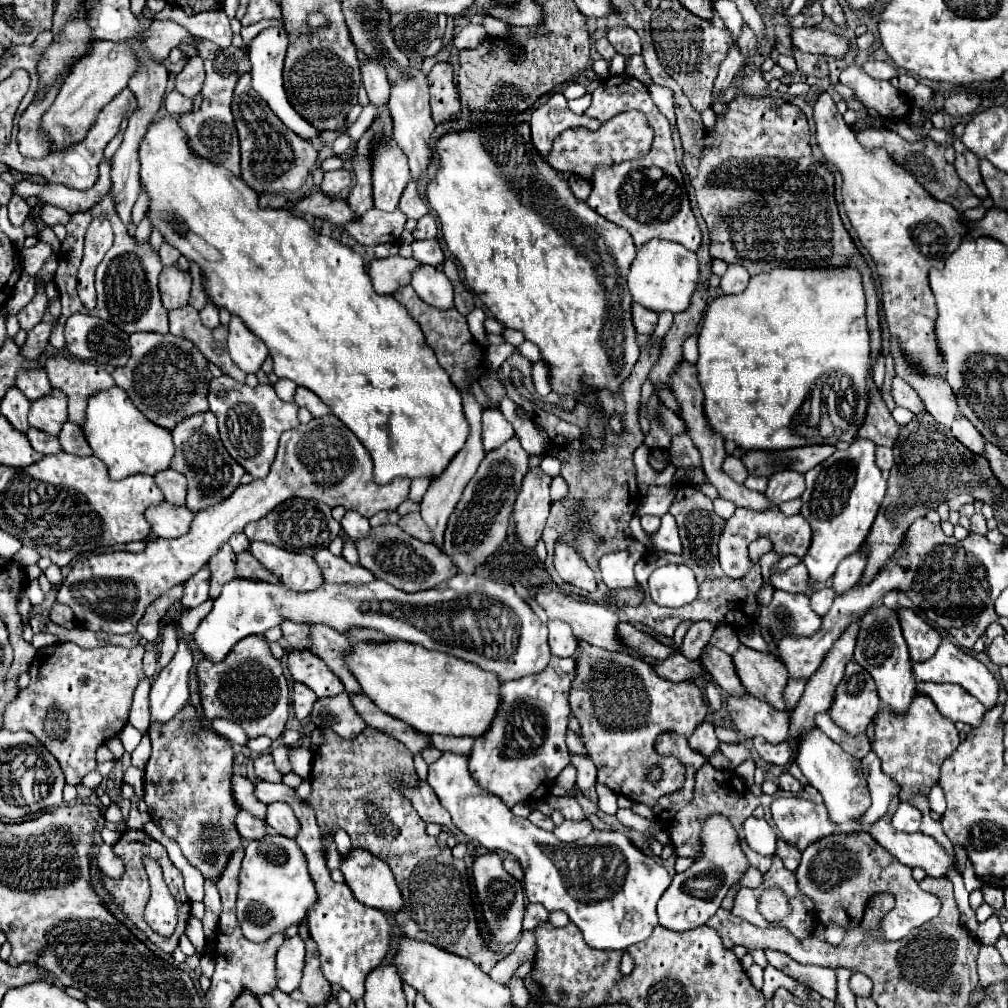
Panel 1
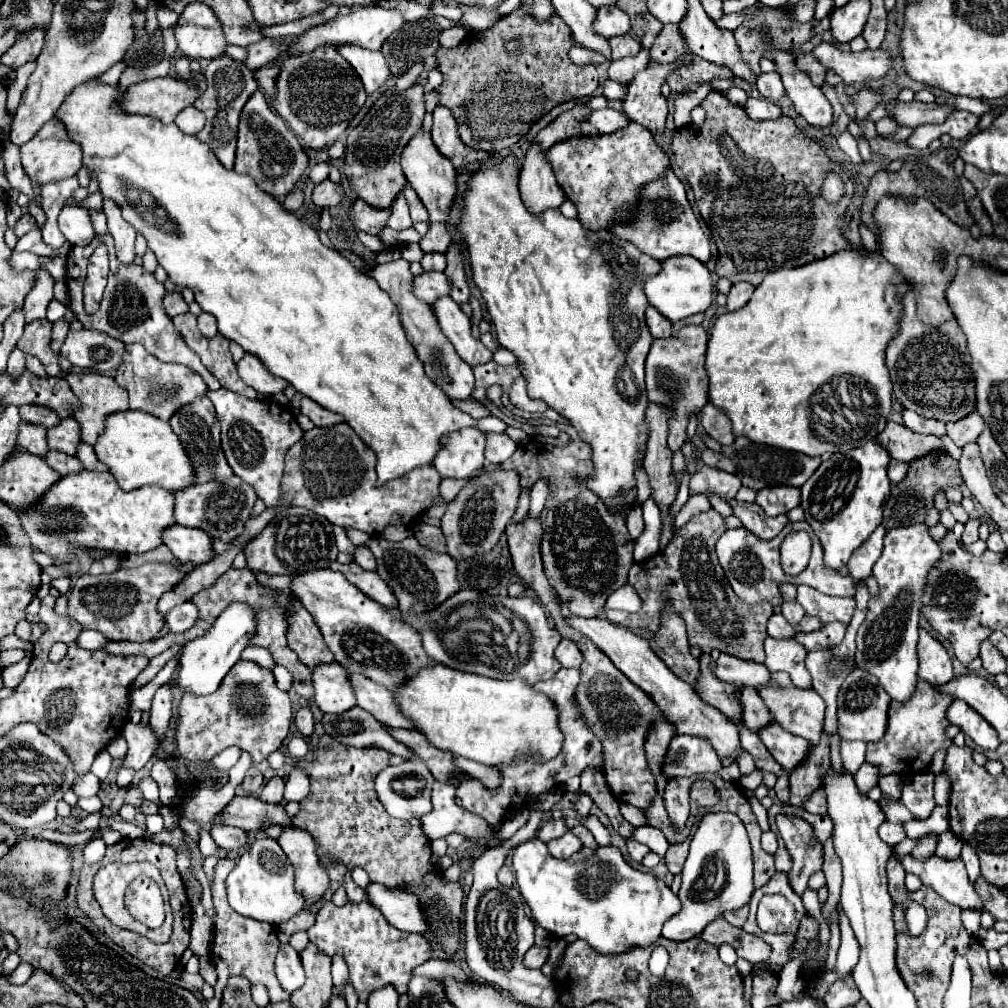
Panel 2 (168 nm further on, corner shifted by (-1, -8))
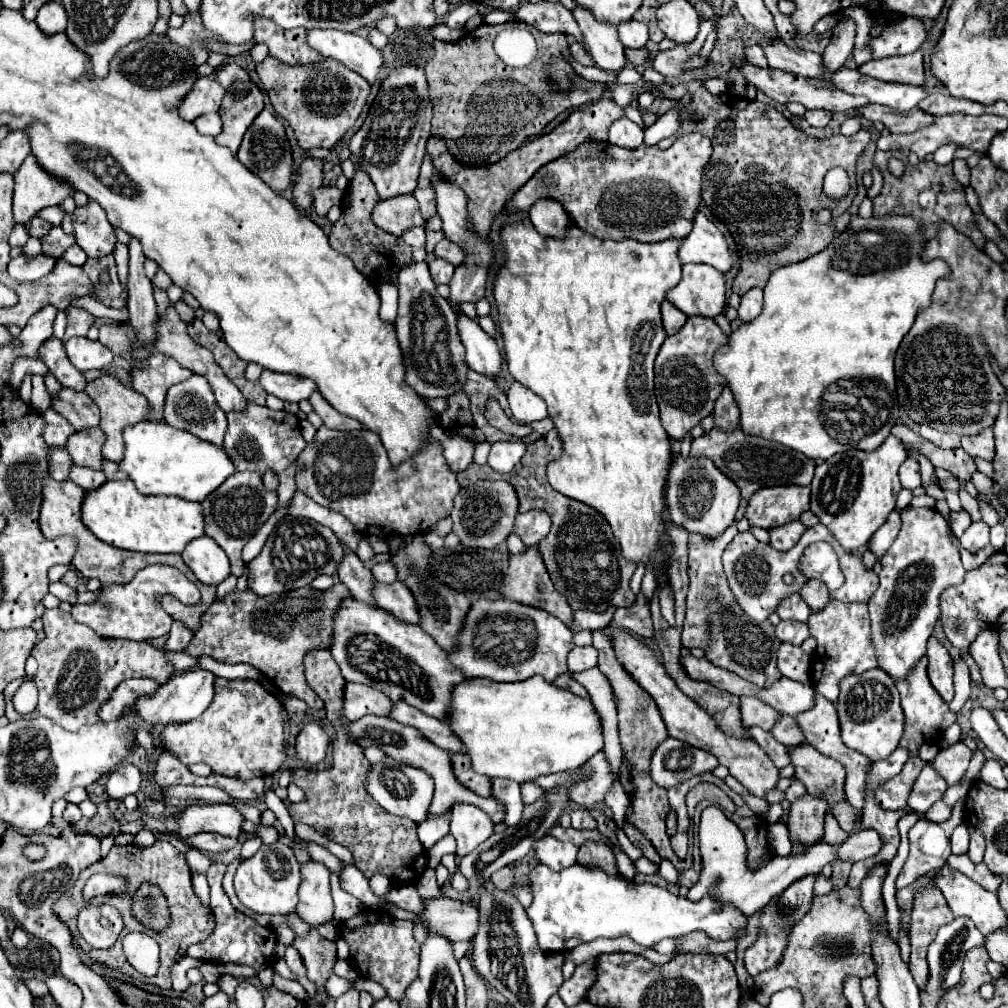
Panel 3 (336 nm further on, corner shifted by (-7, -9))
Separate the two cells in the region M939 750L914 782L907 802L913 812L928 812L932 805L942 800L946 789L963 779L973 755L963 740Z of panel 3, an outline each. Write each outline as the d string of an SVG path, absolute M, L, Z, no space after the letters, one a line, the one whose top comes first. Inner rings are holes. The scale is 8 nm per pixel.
M963 740L939 750L940 753L929 764L937 771L938 775L946 780L949 787L956 785L963 779L973 752L963 743Z
M926 763L920 776L914 782L907 805L913 809L913 812L928 812L932 805L943 799L948 787L946 780Z

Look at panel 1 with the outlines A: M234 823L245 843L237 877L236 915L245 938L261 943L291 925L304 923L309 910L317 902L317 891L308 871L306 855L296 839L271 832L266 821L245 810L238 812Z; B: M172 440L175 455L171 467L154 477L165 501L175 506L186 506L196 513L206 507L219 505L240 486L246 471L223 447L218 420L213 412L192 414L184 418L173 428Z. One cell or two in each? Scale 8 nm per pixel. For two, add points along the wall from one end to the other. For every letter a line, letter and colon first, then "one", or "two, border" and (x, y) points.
A: two, border (270, 831), (262, 837), (244, 842)
B: two, border (170, 468), (177, 471), (187, 482), (186, 505)

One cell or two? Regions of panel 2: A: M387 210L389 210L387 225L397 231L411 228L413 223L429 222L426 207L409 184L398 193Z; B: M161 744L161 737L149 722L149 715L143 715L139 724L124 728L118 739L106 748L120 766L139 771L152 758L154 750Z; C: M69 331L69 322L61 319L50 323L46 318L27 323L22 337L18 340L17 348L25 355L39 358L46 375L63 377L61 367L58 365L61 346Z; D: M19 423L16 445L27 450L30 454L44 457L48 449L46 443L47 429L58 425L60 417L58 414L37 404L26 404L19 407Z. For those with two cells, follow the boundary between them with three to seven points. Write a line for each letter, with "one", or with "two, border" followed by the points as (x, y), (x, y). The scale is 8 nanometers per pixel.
A: two, border (403, 191), (409, 216), (413, 222)
B: two, border (121, 735), (126, 743), (126, 753), (123, 759), (118, 762)
C: two, border (52, 323), (48, 347), (57, 355)
D: two, border (21, 421), (38, 423), (46, 429)

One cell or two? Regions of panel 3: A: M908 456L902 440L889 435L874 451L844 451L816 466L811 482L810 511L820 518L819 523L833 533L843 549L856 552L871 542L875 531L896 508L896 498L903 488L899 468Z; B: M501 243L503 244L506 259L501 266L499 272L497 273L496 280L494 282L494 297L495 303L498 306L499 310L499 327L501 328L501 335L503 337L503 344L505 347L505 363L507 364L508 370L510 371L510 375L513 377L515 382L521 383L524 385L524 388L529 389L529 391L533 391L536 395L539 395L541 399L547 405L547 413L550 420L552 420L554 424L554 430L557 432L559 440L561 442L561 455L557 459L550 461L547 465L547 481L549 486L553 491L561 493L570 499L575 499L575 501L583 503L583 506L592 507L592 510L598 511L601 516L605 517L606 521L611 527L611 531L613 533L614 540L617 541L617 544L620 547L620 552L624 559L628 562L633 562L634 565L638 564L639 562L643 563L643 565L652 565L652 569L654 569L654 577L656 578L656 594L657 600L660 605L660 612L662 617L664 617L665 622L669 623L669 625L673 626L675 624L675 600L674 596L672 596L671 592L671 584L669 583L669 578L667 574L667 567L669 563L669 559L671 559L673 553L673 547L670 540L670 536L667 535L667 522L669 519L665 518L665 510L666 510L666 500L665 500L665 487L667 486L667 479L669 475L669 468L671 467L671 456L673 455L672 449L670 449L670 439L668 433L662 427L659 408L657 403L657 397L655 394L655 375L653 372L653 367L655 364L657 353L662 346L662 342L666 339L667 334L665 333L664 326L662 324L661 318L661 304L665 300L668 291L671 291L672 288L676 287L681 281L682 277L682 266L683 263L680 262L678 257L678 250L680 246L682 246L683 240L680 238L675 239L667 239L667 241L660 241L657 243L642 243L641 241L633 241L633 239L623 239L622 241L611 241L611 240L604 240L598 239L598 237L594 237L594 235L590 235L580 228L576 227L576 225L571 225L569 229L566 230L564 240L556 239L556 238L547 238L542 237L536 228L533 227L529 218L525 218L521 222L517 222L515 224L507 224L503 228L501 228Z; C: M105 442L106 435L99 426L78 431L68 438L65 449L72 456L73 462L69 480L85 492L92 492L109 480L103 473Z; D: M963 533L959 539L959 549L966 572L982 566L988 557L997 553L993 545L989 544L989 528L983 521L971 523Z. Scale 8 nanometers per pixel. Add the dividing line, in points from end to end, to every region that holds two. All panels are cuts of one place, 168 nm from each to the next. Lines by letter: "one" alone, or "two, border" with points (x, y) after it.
A: one
B: one
C: two, border (73, 465), (86, 466), (102, 471)
D: two, border (959, 545), (971, 552), (975, 552), (988, 545)

